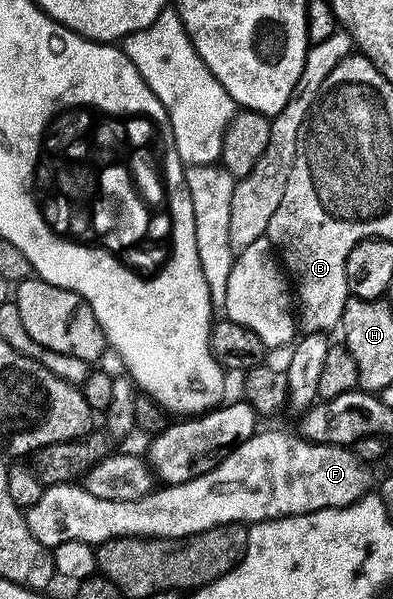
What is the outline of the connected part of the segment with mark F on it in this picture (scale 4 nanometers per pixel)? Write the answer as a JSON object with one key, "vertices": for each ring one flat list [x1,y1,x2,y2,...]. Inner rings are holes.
{"vertices":[[264,429,255,431,244,443,235,445,212,471,188,479,188,483,155,488,146,497,133,499,132,502,100,499,78,483,47,485,35,505,25,510,28,531,32,531,41,545,47,547,73,541,83,541,97,547,117,537,187,537,217,525,275,521,281,517,295,517,321,509,339,509,353,505,371,492,366,465,354,454,353,448,344,445,314,445,293,432,290,434,281,433,278,429]]}

